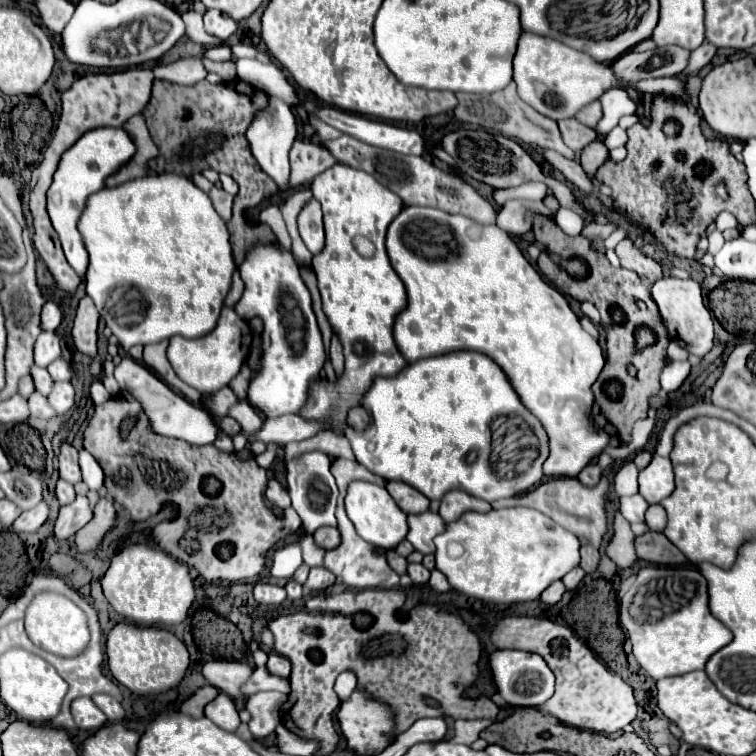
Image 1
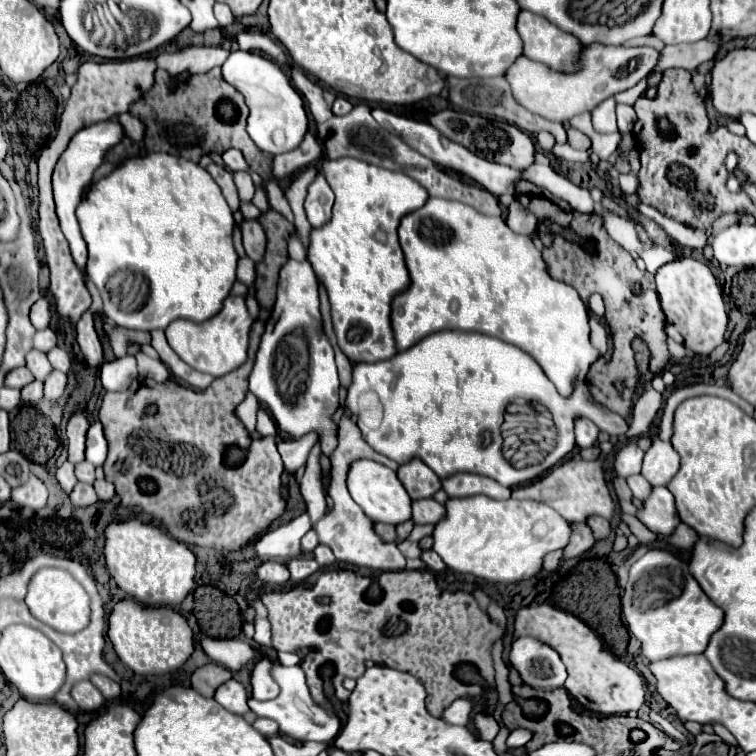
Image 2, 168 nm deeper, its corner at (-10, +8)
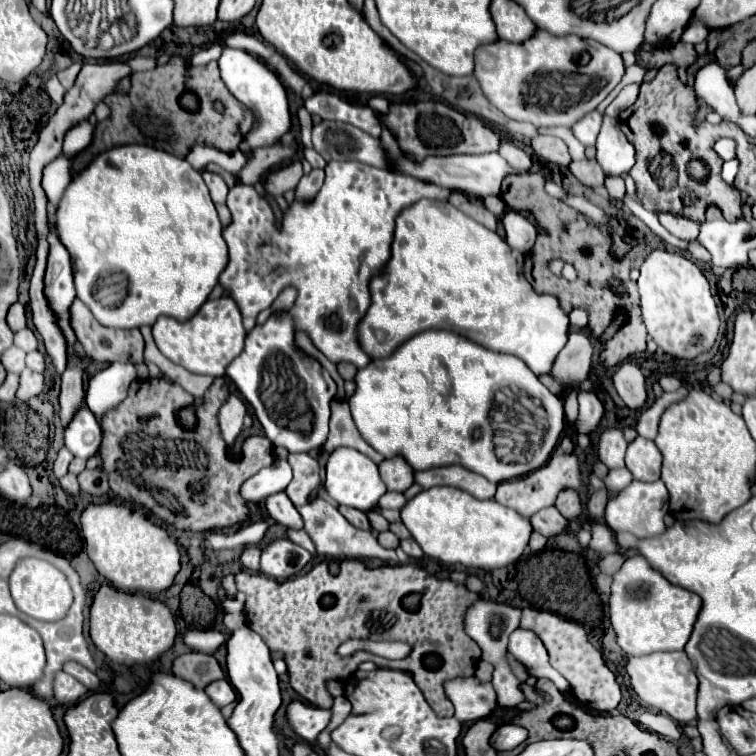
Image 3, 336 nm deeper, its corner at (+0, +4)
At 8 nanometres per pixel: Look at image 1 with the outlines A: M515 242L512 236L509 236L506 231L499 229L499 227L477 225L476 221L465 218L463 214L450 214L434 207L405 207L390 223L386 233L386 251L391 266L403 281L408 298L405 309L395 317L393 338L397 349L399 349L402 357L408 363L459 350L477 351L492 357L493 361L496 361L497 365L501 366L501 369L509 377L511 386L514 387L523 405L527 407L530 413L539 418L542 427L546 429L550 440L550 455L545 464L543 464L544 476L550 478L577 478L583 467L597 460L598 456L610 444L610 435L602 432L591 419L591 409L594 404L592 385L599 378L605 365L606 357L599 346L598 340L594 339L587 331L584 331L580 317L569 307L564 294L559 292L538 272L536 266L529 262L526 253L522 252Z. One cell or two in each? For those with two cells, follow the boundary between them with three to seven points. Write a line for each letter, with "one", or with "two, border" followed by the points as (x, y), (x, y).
A: one

